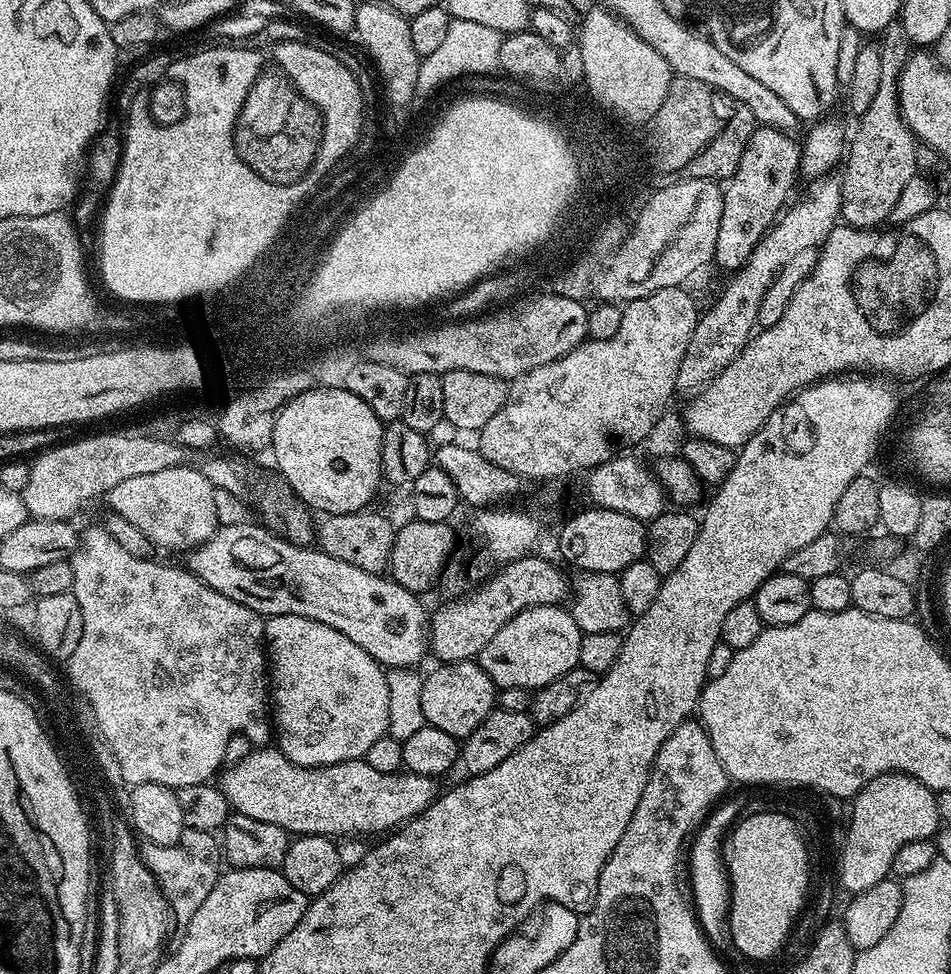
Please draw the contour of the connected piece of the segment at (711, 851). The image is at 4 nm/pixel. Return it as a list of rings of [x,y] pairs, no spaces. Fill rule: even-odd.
[[[740,794],[734,797],[732,800],[726,802],[723,801],[720,805],[717,805],[712,812],[709,813],[709,817],[700,826],[697,834],[693,837],[689,852],[688,859],[690,858],[690,870],[692,872],[692,878],[690,880],[692,884],[692,892],[690,888],[690,894],[692,897],[692,904],[694,911],[697,915],[697,920],[700,923],[701,928],[704,931],[705,936],[709,940],[709,944],[712,945],[719,953],[724,954],[724,951],[731,951],[732,947],[732,930],[728,924],[728,912],[730,910],[731,901],[731,884],[728,883],[727,867],[724,861],[724,839],[727,835],[728,829],[741,817],[741,814],[746,810],[744,809],[748,798],[744,794]]]

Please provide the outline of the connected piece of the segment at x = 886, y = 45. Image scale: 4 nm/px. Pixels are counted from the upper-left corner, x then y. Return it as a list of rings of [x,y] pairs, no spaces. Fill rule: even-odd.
[[[899,21],[887,25],[881,33],[878,47],[881,59],[881,81],[874,102],[870,102],[866,114],[858,117],[860,124],[856,133],[851,133],[843,161],[844,176],[840,182],[840,215],[849,228],[879,229],[882,222],[889,219],[895,202],[901,197],[906,184],[917,175],[916,148],[918,141],[906,126],[900,113],[898,86],[905,62],[911,55],[912,46],[906,38],[905,30]],[[880,39],[882,39],[880,41]]]

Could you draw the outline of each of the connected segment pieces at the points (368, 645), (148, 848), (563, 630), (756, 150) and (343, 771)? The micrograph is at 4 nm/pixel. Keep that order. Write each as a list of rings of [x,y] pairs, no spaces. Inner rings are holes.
[[[245,522],[238,526],[220,526],[216,529],[216,533],[210,537],[204,544],[198,545],[187,553],[186,568],[197,576],[206,586],[212,587],[219,594],[224,594],[226,597],[233,599],[234,602],[241,603],[242,606],[249,607],[260,617],[267,618],[269,616],[301,616],[302,618],[310,618],[314,622],[322,622],[322,626],[330,626],[334,630],[338,630],[342,634],[346,634],[346,638],[350,638],[350,642],[354,642],[358,646],[362,646],[362,650],[366,650],[366,654],[370,654],[370,658],[374,658],[385,669],[391,670],[394,668],[410,668],[415,669],[416,663],[423,658],[424,652],[429,651],[428,643],[428,626],[430,623],[429,613],[424,613],[424,604],[417,593],[406,590],[399,584],[397,580],[393,580],[384,574],[375,572],[367,572],[358,566],[350,566],[350,562],[342,562],[338,558],[330,558],[330,554],[320,551],[316,546],[305,546],[303,544],[294,544],[277,534],[271,527],[263,528],[260,524],[252,524],[253,522]]]
[[[185,827],[178,842],[166,846],[144,842],[139,845],[139,850],[145,866],[154,874],[168,900],[171,919],[175,923],[177,920],[177,925],[180,926],[188,924],[190,918],[194,918],[194,910],[202,906],[206,894],[214,890],[218,878],[222,875],[222,848],[217,837],[211,832]]]
[[[543,604],[527,608],[518,613],[486,646],[478,657],[478,663],[482,671],[487,674],[496,685],[497,689],[502,688],[527,688],[535,690],[545,688],[550,682],[554,682],[562,674],[574,670],[580,663],[580,638],[581,630],[574,622],[571,611],[567,607],[559,604]]]
[[[765,126],[753,131],[738,162],[738,170],[734,170],[722,188],[724,205],[722,222],[718,222],[715,267],[725,268],[728,274],[741,268],[750,258],[754,246],[763,240],[768,229],[781,215],[782,209],[789,203],[788,195],[792,192],[792,183],[798,177],[802,151],[801,145],[792,140],[795,139],[789,133]]]
[[[260,746],[248,757],[232,767],[225,767],[218,780],[218,787],[224,793],[229,805],[239,815],[254,818],[258,822],[270,822],[273,826],[282,826],[296,836],[372,836],[375,832],[388,834],[402,824],[413,820],[422,810],[426,810],[438,799],[437,781],[430,776],[419,776],[407,770],[394,774],[381,774],[365,760],[338,762],[325,768],[307,768],[290,762],[280,753],[279,747]]]

